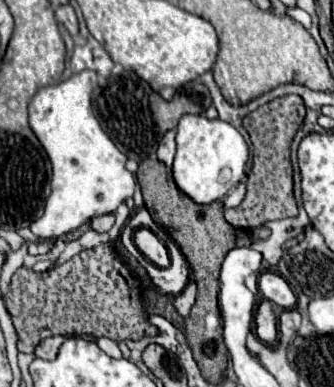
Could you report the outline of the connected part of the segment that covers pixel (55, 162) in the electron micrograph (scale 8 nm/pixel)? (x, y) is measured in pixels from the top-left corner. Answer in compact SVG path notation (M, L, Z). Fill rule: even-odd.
M81 71L81 73L71 75L71 79L67 79L67 81L39 89L37 95L29 103L29 125L31 125L33 133L37 135L39 143L43 145L43 149L47 151L49 161L53 165L51 195L47 199L45 213L41 219L37 219L31 225L31 231L41 239L67 235L95 217L115 213L117 207L127 197L131 197L135 191L135 175L129 173L125 167L127 157L115 147L115 143L107 137L107 133L101 129L99 121L93 115L91 95L93 95L95 87L97 87L97 73L95 71Z

